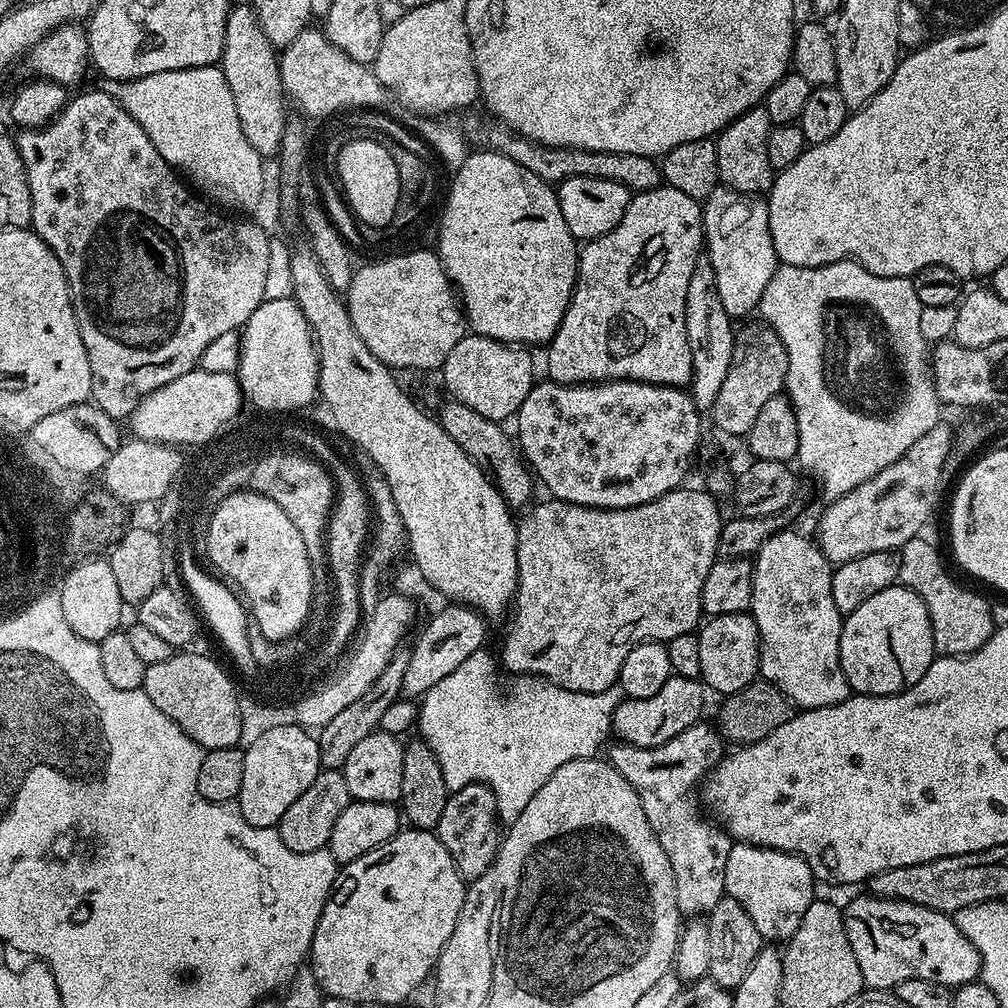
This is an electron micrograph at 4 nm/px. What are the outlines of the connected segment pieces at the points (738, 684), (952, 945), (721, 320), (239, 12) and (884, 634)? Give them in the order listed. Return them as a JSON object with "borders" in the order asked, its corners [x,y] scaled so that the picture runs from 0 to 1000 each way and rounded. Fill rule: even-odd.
{"borders":[[[[742,607],[699,614],[692,623],[692,646],[696,656],[693,674],[705,686],[707,683],[713,688],[725,688],[751,674],[754,666],[754,630],[748,613]]],[[[856,887],[838,898],[837,918],[844,942],[855,962],[858,977],[866,983],[884,983],[900,971],[914,970],[949,980],[969,971],[973,947],[941,907],[921,900]]],[[[701,256],[690,259],[688,272],[685,272],[685,284],[681,284],[681,339],[685,339],[687,356],[687,380],[685,388],[690,404],[704,407],[716,387],[716,379],[724,367],[724,355],[728,347],[727,314],[720,312],[716,295],[712,293],[712,280],[708,276],[708,264]]],[[[235,3],[226,11],[222,54],[216,61],[216,66],[222,70],[228,93],[232,93],[232,105],[236,108],[236,119],[240,121],[244,139],[248,145],[252,145],[252,149],[258,151],[259,156],[274,153],[278,149],[281,129],[288,115],[282,112],[284,96],[275,49],[271,48],[268,38],[264,38],[262,27],[249,3]]],[[[886,581],[879,585],[871,585],[867,593],[859,593],[851,605],[837,611],[837,620],[833,630],[833,664],[841,674],[841,682],[846,688],[854,690],[889,690],[898,687],[925,659],[930,650],[925,632],[923,613],[919,609],[919,601],[911,589],[907,589],[896,581]]]]}

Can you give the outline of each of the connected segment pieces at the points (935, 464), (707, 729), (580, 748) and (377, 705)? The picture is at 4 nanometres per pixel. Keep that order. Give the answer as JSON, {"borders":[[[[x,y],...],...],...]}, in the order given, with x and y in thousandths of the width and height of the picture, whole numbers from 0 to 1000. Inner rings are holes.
{"borders":[[[[934,419],[919,427],[891,458],[820,501],[821,505],[813,512],[812,539],[825,561],[838,560],[843,554],[871,546],[891,546],[903,534],[914,531],[913,523],[924,514],[933,496],[935,462],[938,450],[942,450],[945,430],[938,421]]],[[[695,716],[677,724],[677,728],[665,732],[665,736],[657,740],[634,742],[618,736],[611,736],[608,739],[608,742],[601,747],[602,753],[611,761],[613,768],[617,768],[617,772],[621,772],[621,776],[625,776],[625,780],[629,780],[629,784],[635,789],[641,804],[641,815],[645,815],[653,835],[657,838],[657,843],[661,843],[661,851],[665,851],[665,863],[669,863],[669,879],[673,887],[676,910],[697,910],[705,905],[708,899],[712,899],[714,892],[720,888],[718,883],[720,851],[724,851],[724,843],[728,836],[721,824],[713,816],[703,813],[692,801],[692,783],[697,779],[702,767],[719,749],[719,735],[707,719],[705,722],[701,716]]],[[[483,642],[470,645],[470,649],[466,649],[466,653],[462,653],[462,657],[458,657],[458,661],[454,661],[454,665],[449,665],[446,669],[442,669],[442,673],[438,673],[438,677],[435,677],[435,681],[431,681],[427,686],[422,687],[415,698],[415,726],[422,738],[427,740],[427,744],[431,744],[431,752],[435,752],[435,760],[438,760],[438,772],[442,772],[442,780],[445,787],[458,784],[458,780],[466,780],[467,778],[480,778],[488,785],[492,793],[492,809],[497,818],[503,819],[508,817],[514,808],[518,808],[518,804],[522,804],[522,800],[526,796],[526,792],[530,792],[530,788],[534,788],[534,784],[538,784],[538,780],[542,780],[542,772],[546,772],[546,768],[550,768],[550,764],[554,764],[554,760],[562,760],[562,756],[569,756],[570,754],[585,754],[592,749],[591,746],[595,742],[595,737],[607,726],[607,713],[609,712],[609,704],[613,704],[613,700],[621,693],[617,681],[612,677],[605,680],[601,685],[596,687],[570,687],[569,685],[562,685],[556,683],[553,679],[539,671],[520,671],[519,673],[508,673],[504,679],[504,684],[499,687],[496,679],[492,676],[492,663],[494,664],[494,655],[491,650],[484,648]]],[[[394,646],[388,657],[383,661],[383,665],[379,665],[379,669],[375,669],[371,681],[367,681],[367,685],[363,685],[363,688],[359,688],[359,692],[355,692],[355,696],[347,696],[347,700],[343,700],[343,704],[338,704],[332,712],[327,712],[323,721],[316,723],[318,763],[340,763],[347,744],[351,744],[351,740],[355,740],[355,736],[359,736],[359,732],[363,732],[376,723],[379,707],[391,695],[398,693],[399,673],[403,673],[405,650],[404,646]]]]}

